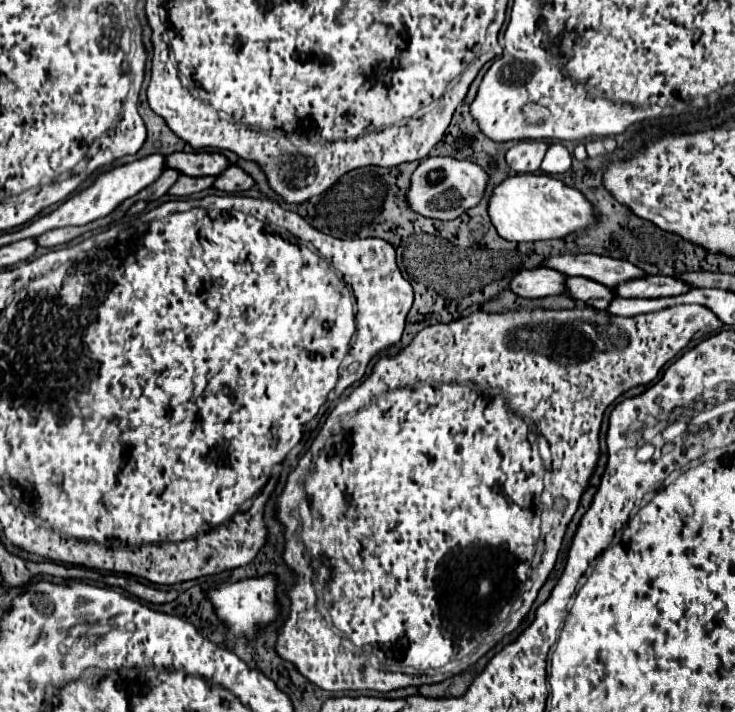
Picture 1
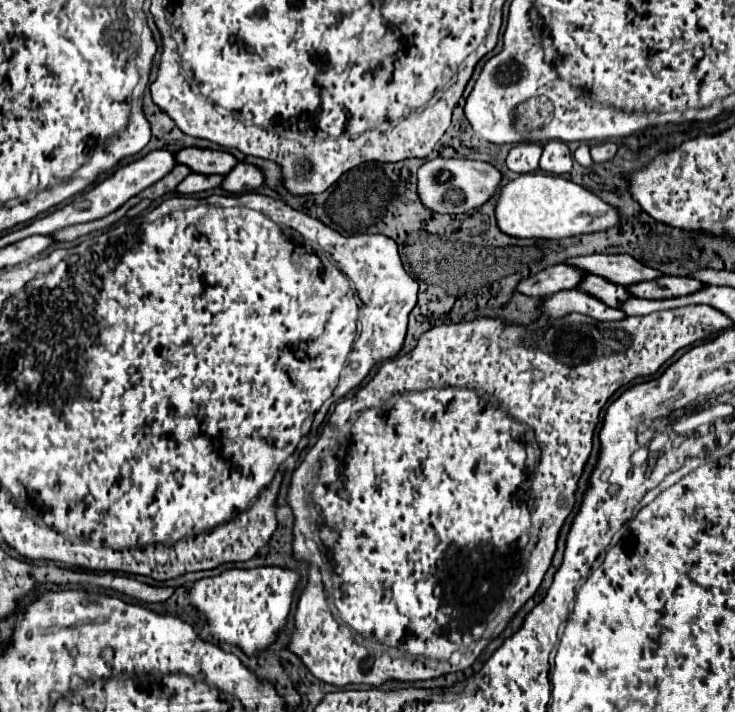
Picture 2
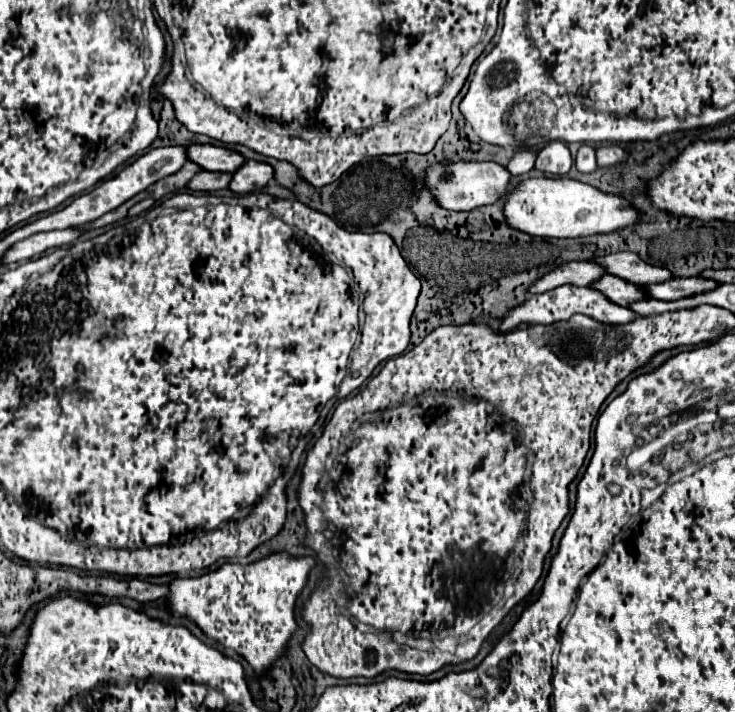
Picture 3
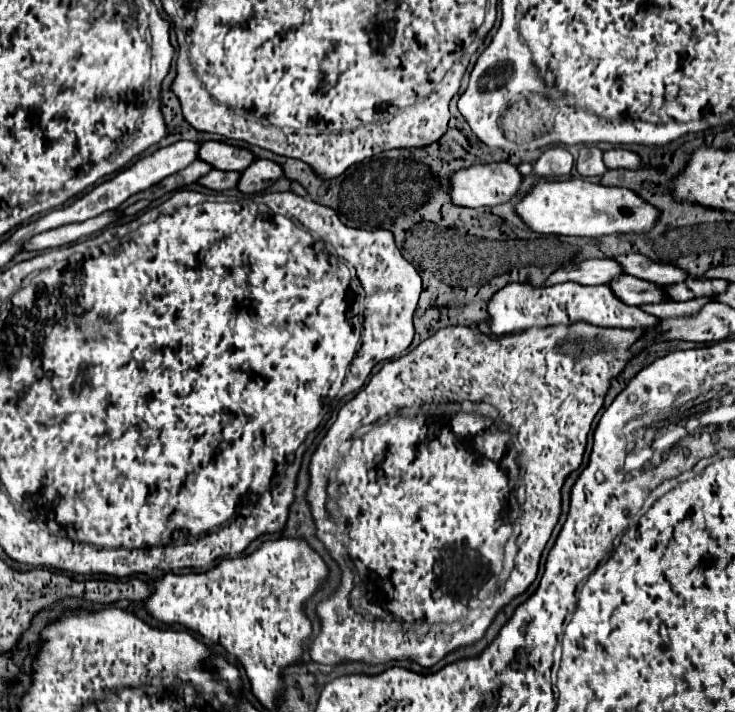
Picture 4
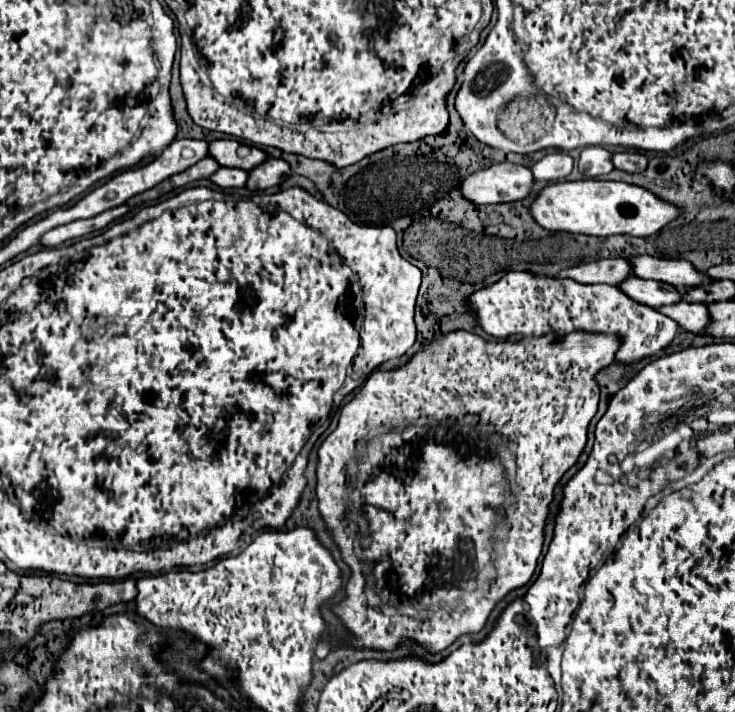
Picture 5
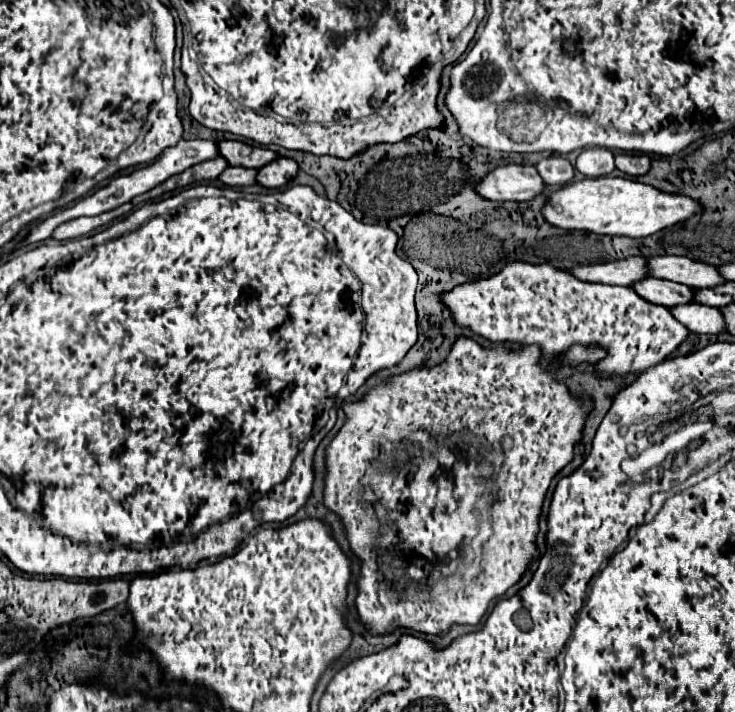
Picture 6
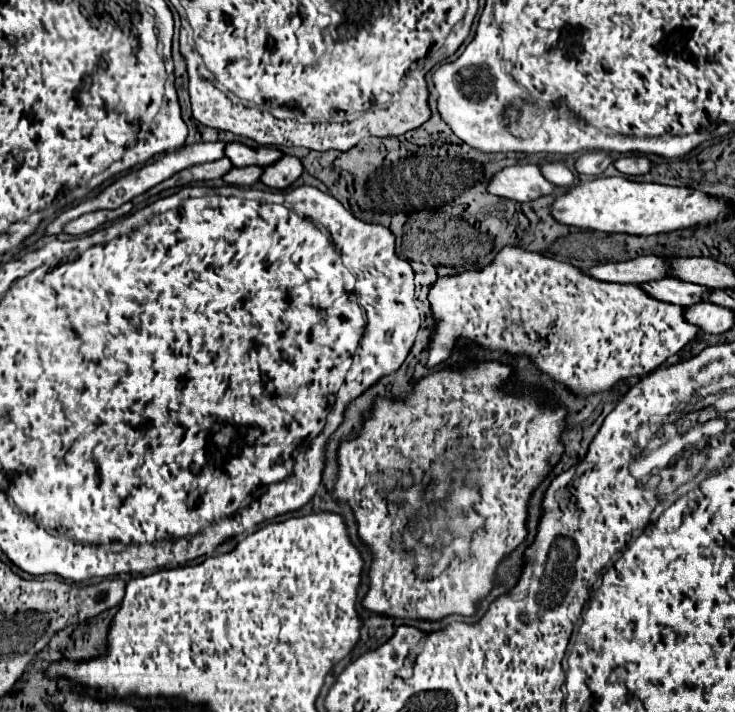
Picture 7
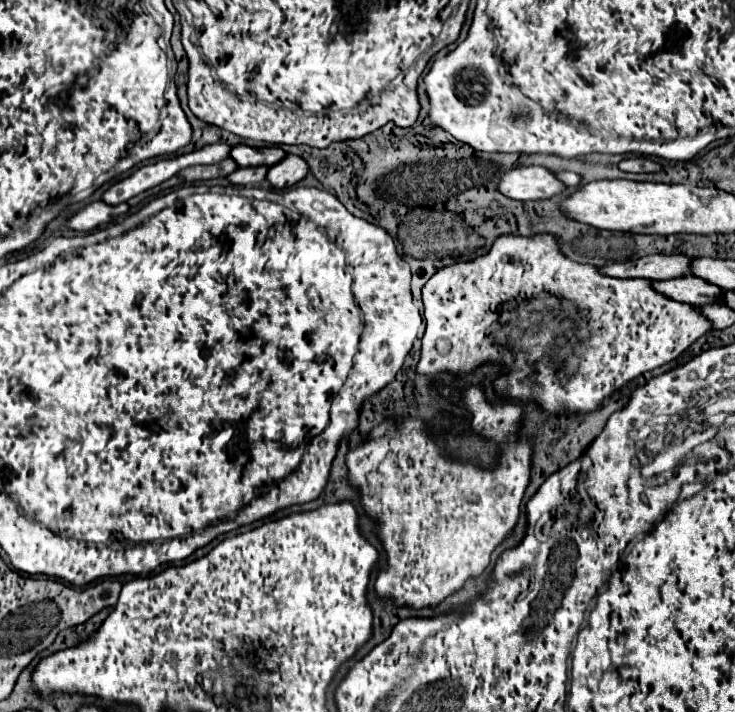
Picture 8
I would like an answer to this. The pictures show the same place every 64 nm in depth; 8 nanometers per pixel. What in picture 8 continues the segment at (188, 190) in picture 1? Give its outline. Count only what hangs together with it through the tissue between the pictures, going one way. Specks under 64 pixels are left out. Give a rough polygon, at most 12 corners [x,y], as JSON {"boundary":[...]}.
{"boundary":[[266,166],[236,168],[228,180],[254,186],[266,178]]}

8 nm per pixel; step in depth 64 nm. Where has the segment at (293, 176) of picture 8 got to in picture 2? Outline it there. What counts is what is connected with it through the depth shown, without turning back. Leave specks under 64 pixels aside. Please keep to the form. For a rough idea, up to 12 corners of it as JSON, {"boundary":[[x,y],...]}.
{"boundary":[[238,164],[222,188],[242,194],[262,186],[264,176],[256,166]]}

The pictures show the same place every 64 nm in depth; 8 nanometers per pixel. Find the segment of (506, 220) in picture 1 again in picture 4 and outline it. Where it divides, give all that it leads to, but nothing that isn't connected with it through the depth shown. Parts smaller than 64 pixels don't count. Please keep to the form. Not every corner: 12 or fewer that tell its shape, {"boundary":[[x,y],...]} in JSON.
{"boundary":[[588,180],[534,184],[514,206],[538,234],[648,232],[658,210]]}

